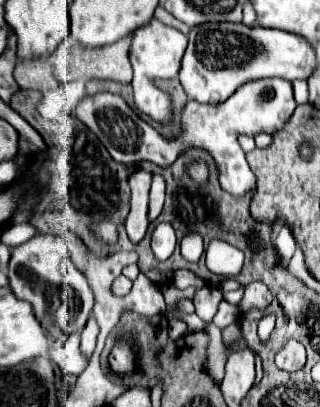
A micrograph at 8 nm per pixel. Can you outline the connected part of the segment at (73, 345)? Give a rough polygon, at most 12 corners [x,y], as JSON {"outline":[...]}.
{"outline":[[74,337],[52,351],[66,385],[86,367]]}

